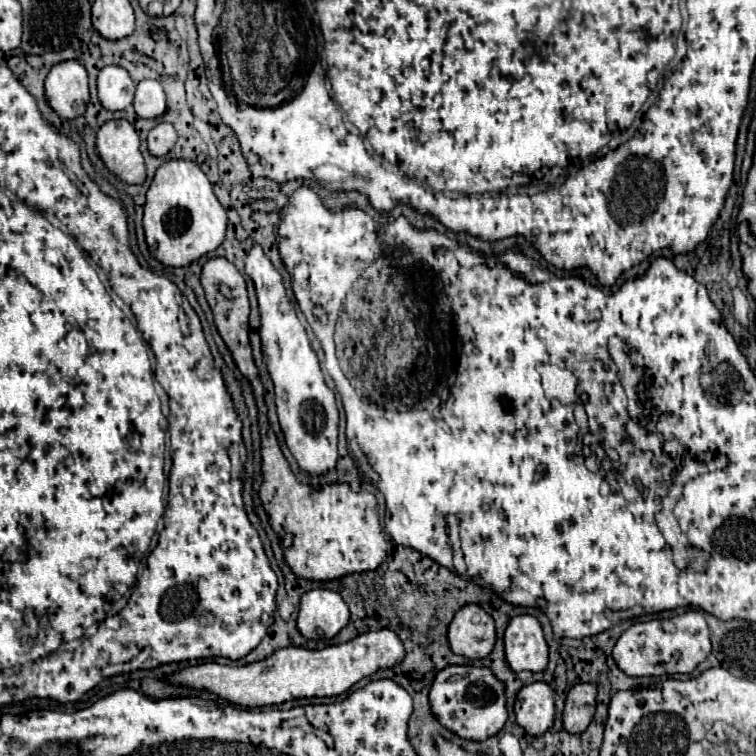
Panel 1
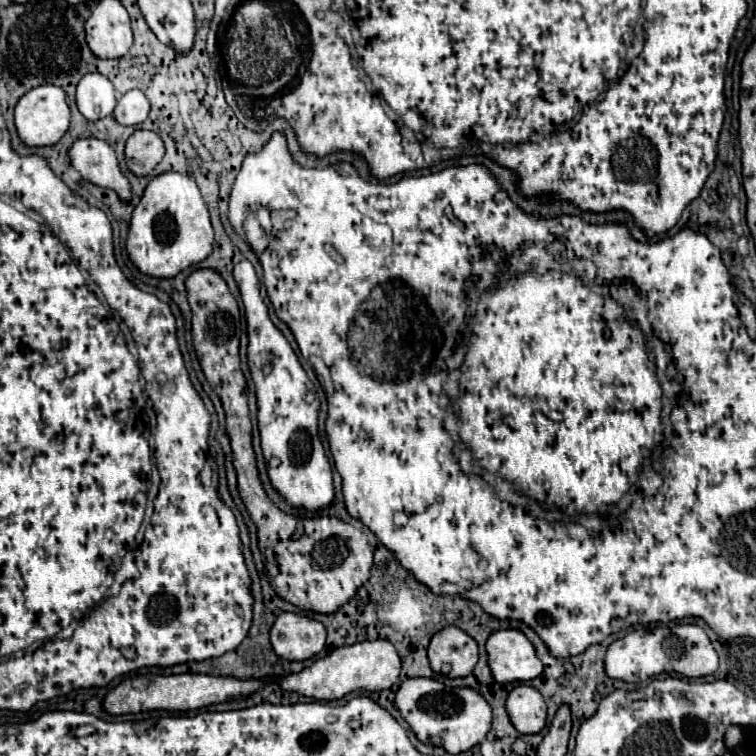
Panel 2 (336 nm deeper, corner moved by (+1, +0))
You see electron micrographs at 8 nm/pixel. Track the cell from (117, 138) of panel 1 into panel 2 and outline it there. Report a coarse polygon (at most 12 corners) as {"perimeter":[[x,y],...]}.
{"perimeter":[[79,138],[69,148],[85,180],[131,202],[131,184],[109,142]]}

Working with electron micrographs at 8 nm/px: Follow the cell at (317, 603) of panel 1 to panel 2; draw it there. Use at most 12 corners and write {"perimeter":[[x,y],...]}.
{"perimeter":[[283,612],[271,628],[273,650],[307,660],[325,646],[321,622]]}

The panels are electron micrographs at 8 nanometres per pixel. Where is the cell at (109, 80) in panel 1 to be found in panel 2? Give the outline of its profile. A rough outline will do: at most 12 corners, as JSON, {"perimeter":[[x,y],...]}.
{"perimeter":[[103,74],[77,84],[79,112],[99,120],[115,110],[115,88]]}

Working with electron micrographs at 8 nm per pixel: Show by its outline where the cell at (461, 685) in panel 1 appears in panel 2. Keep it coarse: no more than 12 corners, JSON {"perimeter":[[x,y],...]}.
{"perimeter":[[409,678],[395,706],[423,744],[471,750],[491,730],[475,688]]}

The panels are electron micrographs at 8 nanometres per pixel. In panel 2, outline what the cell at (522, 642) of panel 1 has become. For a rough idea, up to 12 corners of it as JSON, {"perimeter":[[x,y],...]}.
{"perimeter":[[521,630],[487,640],[497,682],[533,680],[543,672]]}

